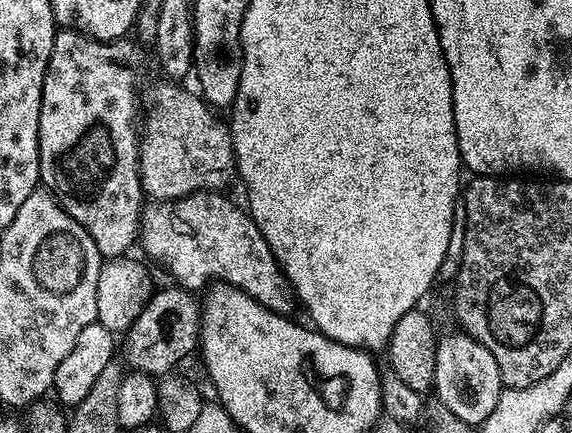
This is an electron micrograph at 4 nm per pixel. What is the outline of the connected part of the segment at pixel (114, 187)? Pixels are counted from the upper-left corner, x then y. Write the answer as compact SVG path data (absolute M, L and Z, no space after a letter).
M73 26L63 27L55 31L52 42L52 54L48 58L48 66L44 74L44 90L40 98L40 130L38 131L38 178L41 187L51 192L60 207L88 230L88 234L96 242L100 254L104 258L122 258L127 255L130 247L135 247L140 236L140 217L144 207L144 193L142 191L142 175L138 169L138 145L140 143L140 104L138 108L138 80L129 68L130 48L126 42L111 42L97 40L79 32Z

